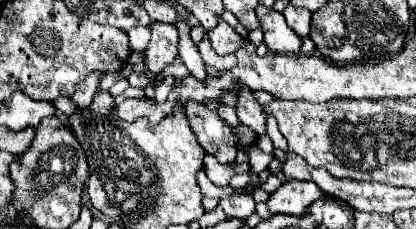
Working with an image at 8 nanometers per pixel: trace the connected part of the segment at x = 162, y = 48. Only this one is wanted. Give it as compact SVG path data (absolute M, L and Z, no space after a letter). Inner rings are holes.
M153 22L151 32L153 38L145 52L145 62L153 74L161 74L165 66L169 66L179 54L177 50L179 32L173 24L163 24L163 22Z

